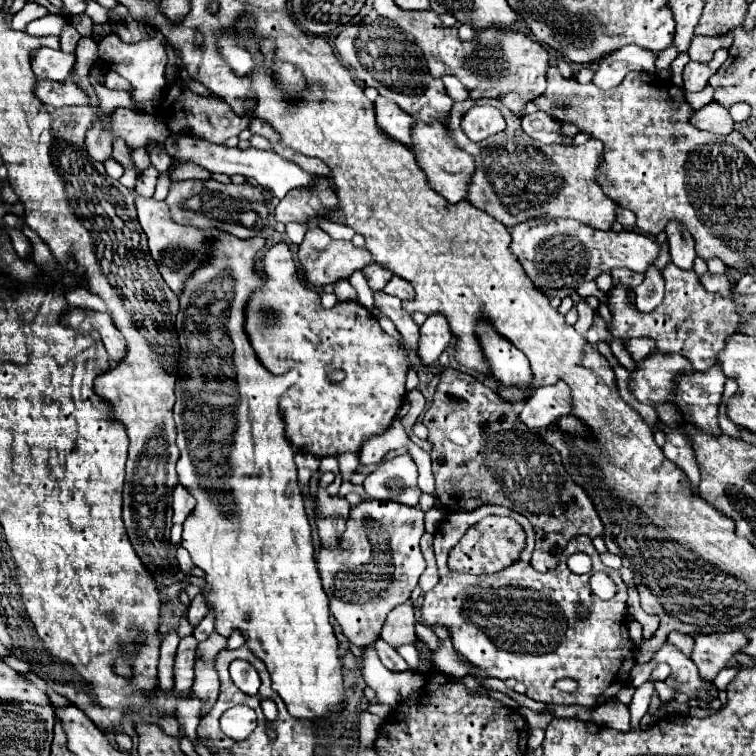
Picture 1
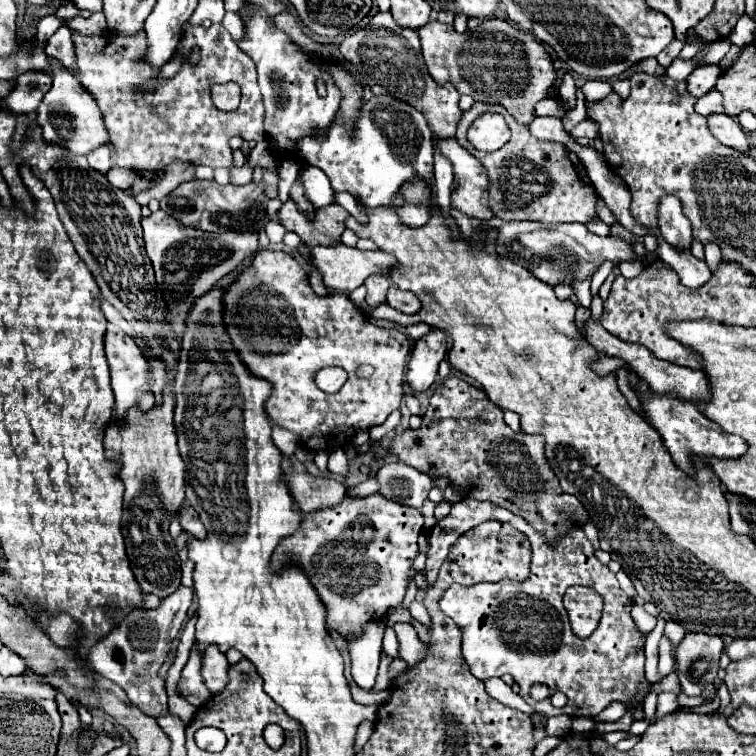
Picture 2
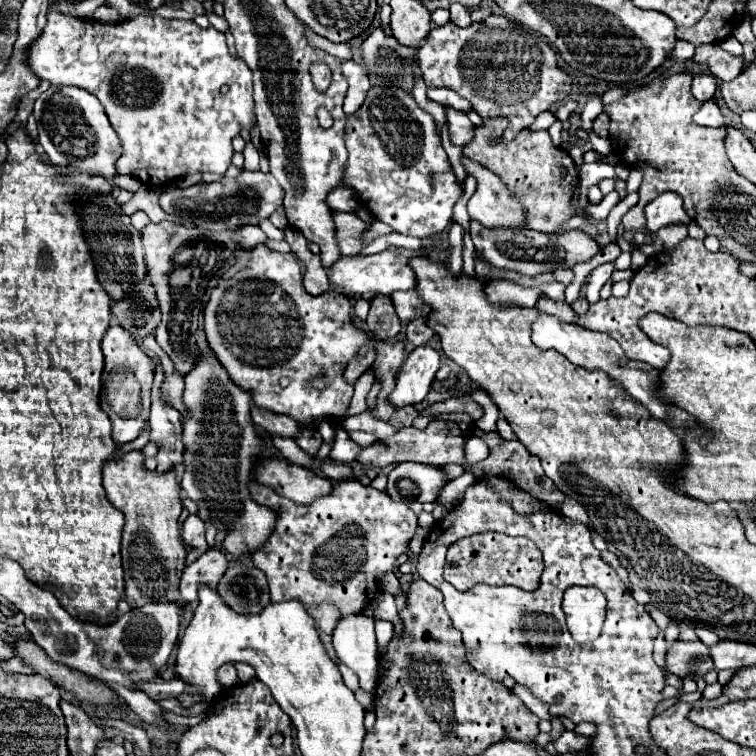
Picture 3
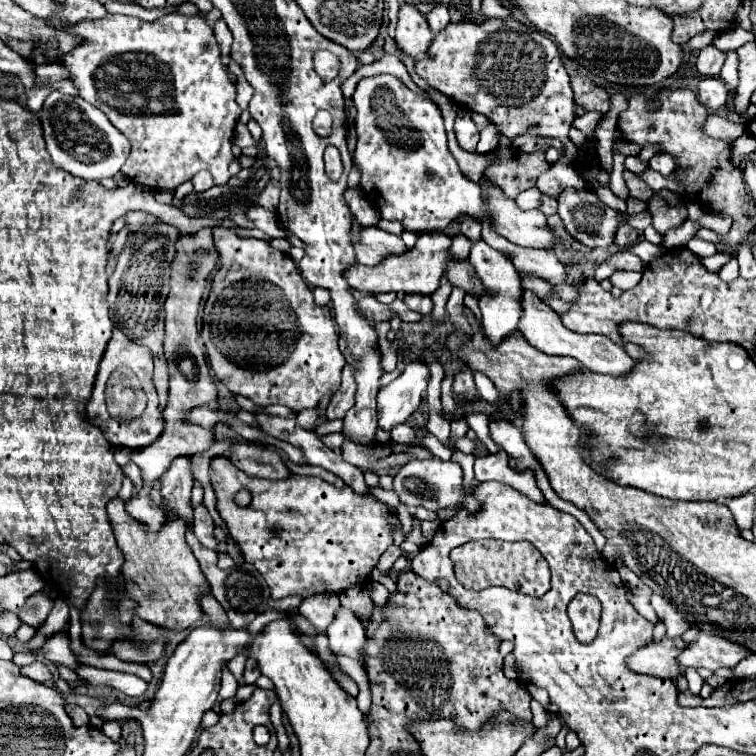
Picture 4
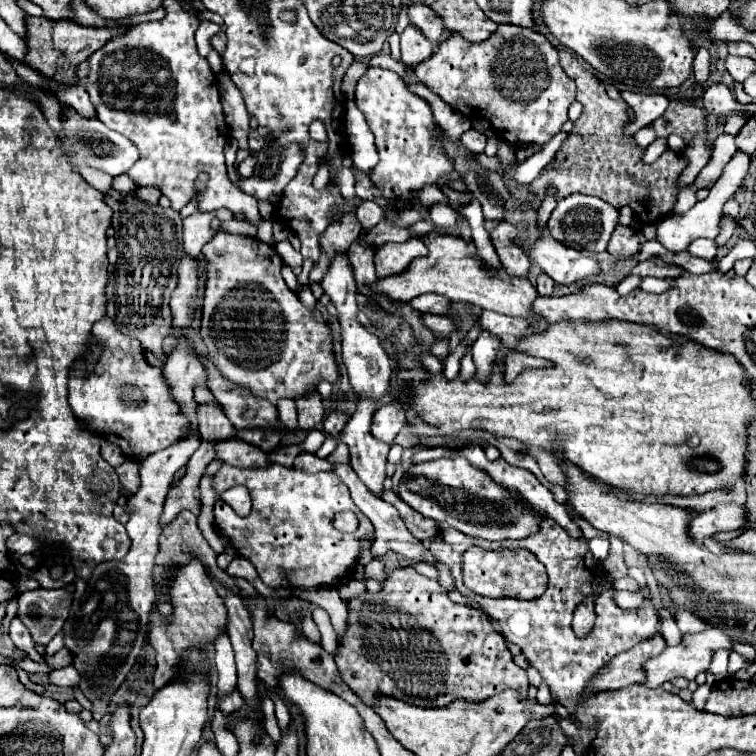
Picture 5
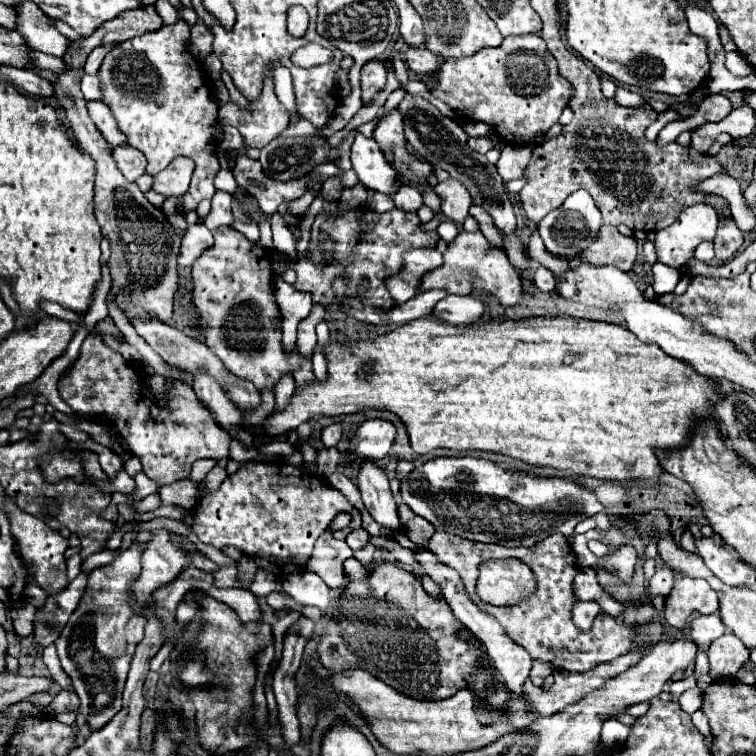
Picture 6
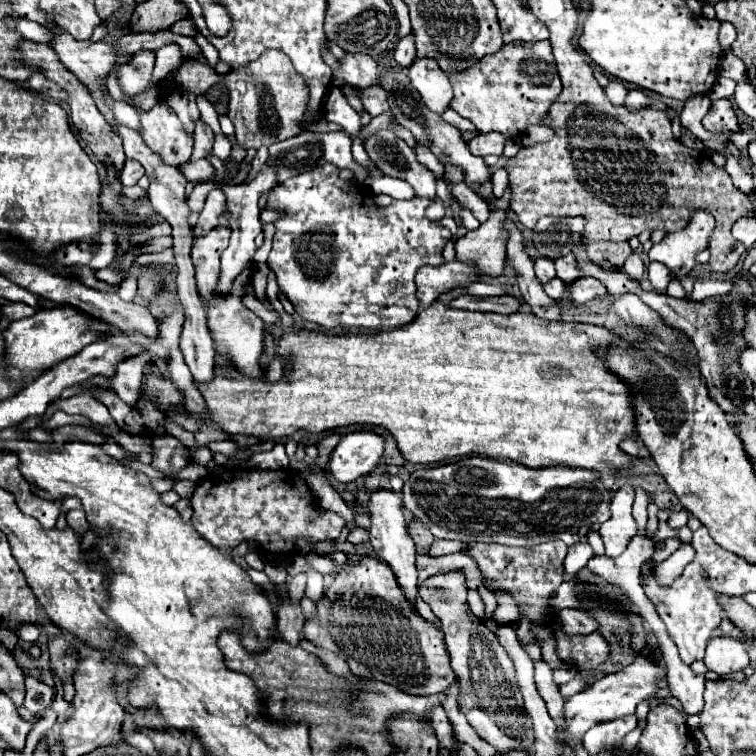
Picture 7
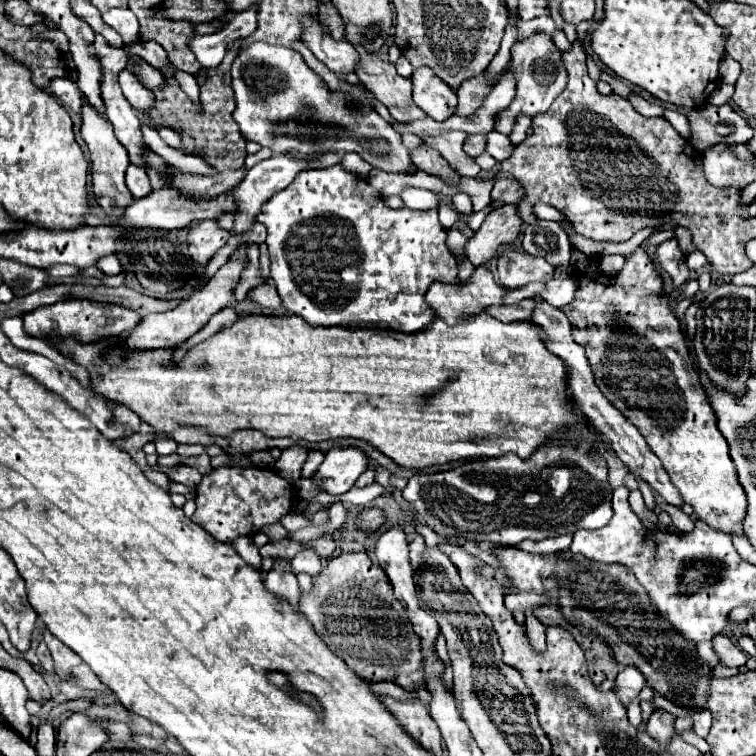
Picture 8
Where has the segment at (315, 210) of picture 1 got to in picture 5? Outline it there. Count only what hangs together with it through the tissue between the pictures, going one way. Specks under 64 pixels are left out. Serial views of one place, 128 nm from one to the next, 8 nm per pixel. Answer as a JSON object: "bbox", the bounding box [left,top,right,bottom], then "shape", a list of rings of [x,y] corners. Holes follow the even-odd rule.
{"bbox":[374,240,426,278],"shape":[[[406,240],[402,244],[386,242],[376,248],[376,256],[374,256],[376,276],[384,278],[390,274],[398,274],[410,264],[412,258],[424,254],[426,254],[426,246],[422,244],[422,240]]]}

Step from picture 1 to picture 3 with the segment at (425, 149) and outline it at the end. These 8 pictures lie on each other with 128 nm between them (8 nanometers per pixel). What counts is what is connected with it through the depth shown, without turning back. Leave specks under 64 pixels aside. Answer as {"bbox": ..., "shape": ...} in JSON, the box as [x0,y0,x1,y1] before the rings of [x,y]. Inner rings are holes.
{"bbox":[462,156,526,228],"shape":[[[462,156],[462,166],[478,182],[476,192],[468,200],[470,220],[476,220],[486,228],[526,228],[522,206],[498,176],[482,164],[468,160],[468,156]]]}

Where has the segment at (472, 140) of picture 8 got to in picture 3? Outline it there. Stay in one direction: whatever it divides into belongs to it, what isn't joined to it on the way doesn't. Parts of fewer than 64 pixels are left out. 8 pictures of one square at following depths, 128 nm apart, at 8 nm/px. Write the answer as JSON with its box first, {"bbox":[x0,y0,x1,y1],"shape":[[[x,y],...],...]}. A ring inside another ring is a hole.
{"bbox":[446,106,474,146],"shape":[[[446,106],[446,118],[448,118],[448,134],[450,142],[454,146],[464,146],[472,140],[474,136],[474,124],[468,120],[464,112],[458,112],[450,106]]]}

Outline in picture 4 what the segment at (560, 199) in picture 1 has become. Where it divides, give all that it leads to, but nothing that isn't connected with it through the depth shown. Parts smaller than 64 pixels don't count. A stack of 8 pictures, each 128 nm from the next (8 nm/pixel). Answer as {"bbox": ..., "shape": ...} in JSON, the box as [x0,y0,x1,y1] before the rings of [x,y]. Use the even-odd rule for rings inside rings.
{"bbox":[484,148,558,216],"shape":[[[514,148],[494,150],[494,160],[484,170],[484,178],[498,184],[508,196],[516,198],[520,192],[534,188],[538,176],[550,168],[552,164],[548,164],[544,148],[530,154]],[[542,194],[538,210],[540,210],[542,214],[546,214],[546,216],[556,214],[556,210],[558,210],[558,202],[556,202],[556,198],[552,198],[552,196],[548,196],[548,194]]]}

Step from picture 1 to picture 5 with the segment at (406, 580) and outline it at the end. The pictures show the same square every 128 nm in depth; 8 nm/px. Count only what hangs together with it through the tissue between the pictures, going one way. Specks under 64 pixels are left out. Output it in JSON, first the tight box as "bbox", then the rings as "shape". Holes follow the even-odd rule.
{"bbox":[212,462,372,590],"shape":[[[220,462],[220,470],[214,474],[212,484],[216,492],[224,492],[232,486],[246,486],[250,490],[252,496],[252,512],[246,518],[240,518],[238,514],[234,514],[234,510],[222,502],[216,500],[214,504],[214,524],[218,526],[218,532],[228,536],[232,546],[236,548],[238,554],[242,554],[246,560],[250,560],[258,572],[258,576],[262,578],[262,582],[274,590],[280,588],[316,588],[316,586],[338,586],[350,572],[350,568],[358,562],[360,554],[362,554],[362,542],[366,534],[372,534],[372,522],[352,504],[352,498],[348,496],[348,488],[340,482],[340,478],[334,472],[318,472],[318,474],[306,474],[306,472],[298,472],[298,470],[288,470],[280,464],[270,464],[266,470],[242,470],[242,468],[234,468],[230,464],[222,464]],[[342,510],[352,510],[358,520],[360,526],[354,534],[346,534],[334,528],[332,520],[338,512]]]}

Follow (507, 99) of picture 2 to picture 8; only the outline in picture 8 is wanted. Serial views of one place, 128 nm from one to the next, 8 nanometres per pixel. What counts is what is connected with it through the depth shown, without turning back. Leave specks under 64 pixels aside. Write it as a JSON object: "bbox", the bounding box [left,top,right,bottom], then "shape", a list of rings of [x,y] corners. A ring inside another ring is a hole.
{"bbox":[456,34,566,136],"shape":[[[536,34],[524,42],[518,42],[512,46],[512,52],[510,52],[510,60],[506,64],[506,68],[500,72],[500,76],[504,72],[512,72],[516,76],[516,96],[512,100],[512,104],[504,110],[500,110],[494,118],[494,130],[504,134],[504,136],[510,136],[514,124],[516,124],[516,118],[520,114],[524,116],[530,116],[534,118],[536,114],[540,112],[546,112],[550,108],[550,104],[554,102],[556,96],[560,96],[560,92],[564,90],[566,86],[566,68],[562,64],[562,58],[560,58],[560,50],[554,46],[552,38],[546,36],[546,34]],[[482,72],[482,76],[474,76],[472,80],[466,80],[458,90],[458,106],[456,106],[456,114],[458,116],[474,116],[476,110],[480,108],[480,104],[484,104],[488,92],[494,88],[496,80],[488,80],[486,72]]]}

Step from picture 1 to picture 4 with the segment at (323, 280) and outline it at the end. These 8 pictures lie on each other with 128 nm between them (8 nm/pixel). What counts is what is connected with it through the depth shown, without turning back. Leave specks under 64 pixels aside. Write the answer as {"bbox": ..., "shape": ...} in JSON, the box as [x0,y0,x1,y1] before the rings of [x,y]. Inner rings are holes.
{"bbox":[344,232,484,296],"shape":[[[424,232],[424,236],[418,238],[416,246],[408,252],[404,252],[404,256],[386,256],[380,264],[376,266],[364,266],[364,264],[352,264],[344,270],[344,278],[348,280],[348,284],[354,290],[360,292],[404,292],[404,294],[432,294],[438,284],[440,284],[440,276],[446,272],[452,286],[460,286],[466,290],[466,294],[476,294],[480,296],[484,292],[480,280],[474,276],[472,266],[468,264],[468,260],[458,262],[452,260],[448,256],[448,248],[450,248],[450,236],[446,232]]]}

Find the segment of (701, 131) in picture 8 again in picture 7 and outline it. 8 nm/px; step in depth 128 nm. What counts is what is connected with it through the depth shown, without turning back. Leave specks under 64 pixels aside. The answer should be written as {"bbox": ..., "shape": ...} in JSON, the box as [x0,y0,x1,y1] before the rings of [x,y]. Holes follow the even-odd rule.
{"bbox":[702,100,740,132],"shape":[[[714,100],[708,114],[702,118],[702,126],[708,132],[730,132],[730,130],[740,130],[738,118],[734,114],[734,108],[730,100]]]}

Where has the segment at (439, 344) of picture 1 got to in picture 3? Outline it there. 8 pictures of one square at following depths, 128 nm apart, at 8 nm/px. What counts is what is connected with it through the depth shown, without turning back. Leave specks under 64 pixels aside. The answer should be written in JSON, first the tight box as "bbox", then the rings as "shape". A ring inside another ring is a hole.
{"bbox":[388,344,440,406],"shape":[[[428,344],[416,346],[408,354],[404,366],[400,368],[396,388],[388,400],[394,406],[422,402],[430,392],[438,368],[440,368],[440,352]]]}

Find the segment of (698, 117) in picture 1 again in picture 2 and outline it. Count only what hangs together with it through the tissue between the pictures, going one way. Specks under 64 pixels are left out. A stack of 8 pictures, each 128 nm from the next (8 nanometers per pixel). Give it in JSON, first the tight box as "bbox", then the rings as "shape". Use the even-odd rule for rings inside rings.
{"bbox":[708,114,750,152],"shape":[[[710,114],[708,128],[722,144],[728,144],[740,152],[748,152],[750,148],[748,136],[740,128],[740,124],[734,122],[734,118],[730,118],[728,114]]]}

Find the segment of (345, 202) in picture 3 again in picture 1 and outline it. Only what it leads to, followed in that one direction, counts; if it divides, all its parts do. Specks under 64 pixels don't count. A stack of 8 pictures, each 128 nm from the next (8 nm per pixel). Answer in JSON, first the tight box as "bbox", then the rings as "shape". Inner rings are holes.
{"bbox":[162,136,314,198],"shape":[[[170,136],[162,144],[162,150],[168,152],[174,162],[194,162],[194,164],[210,170],[210,172],[222,172],[222,174],[228,174],[228,176],[242,174],[246,178],[256,178],[260,186],[272,188],[274,196],[278,196],[278,198],[282,198],[292,188],[310,186],[314,182],[314,176],[308,174],[308,172],[304,172],[294,162],[284,160],[276,152],[266,152],[266,150],[258,150],[258,148],[240,150],[240,148],[228,148],[228,146],[210,144],[210,142],[204,142],[204,140],[194,138],[194,136]]]}

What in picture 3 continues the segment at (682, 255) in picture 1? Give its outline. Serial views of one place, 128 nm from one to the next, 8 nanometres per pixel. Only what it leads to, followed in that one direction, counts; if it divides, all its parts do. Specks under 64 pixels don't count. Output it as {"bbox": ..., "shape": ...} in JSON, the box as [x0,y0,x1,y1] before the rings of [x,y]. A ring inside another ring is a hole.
{"bbox":[646,192,690,230],"shape":[[[662,192],[658,198],[654,198],[646,208],[646,226],[650,230],[660,230],[664,226],[672,226],[672,224],[688,224],[690,218],[686,216],[684,208],[682,208],[682,200],[680,196],[676,196],[674,192]]]}

